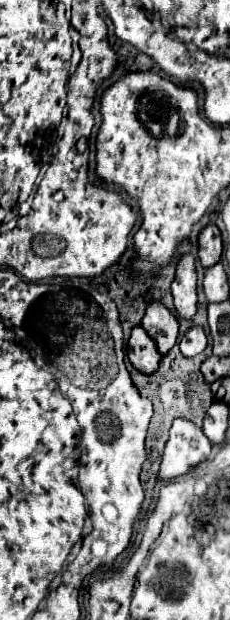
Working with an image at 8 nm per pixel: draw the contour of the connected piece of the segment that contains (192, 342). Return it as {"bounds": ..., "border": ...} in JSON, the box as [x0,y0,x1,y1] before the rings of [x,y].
{"bounds":[180,327,208,357],"border":[[[190,327],[184,335],[184,339],[180,341],[180,351],[186,355],[186,357],[194,357],[198,353],[202,353],[208,345],[208,339],[206,339],[206,333],[202,327]]]}

